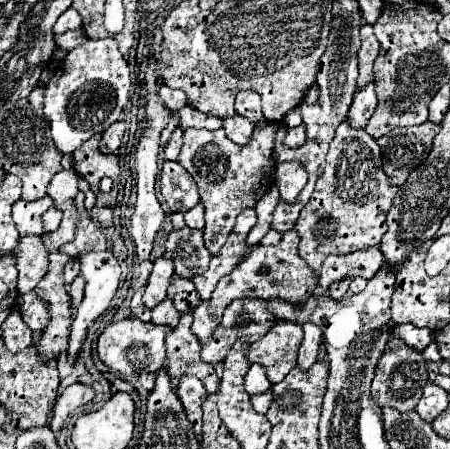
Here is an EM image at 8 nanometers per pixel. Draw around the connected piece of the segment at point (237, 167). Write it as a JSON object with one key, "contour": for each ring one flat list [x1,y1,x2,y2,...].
{"contour":[[266,125,264,129,254,129,250,143,236,145,224,133,224,129,184,129,184,145,180,151,178,163,194,177,202,203,206,207,206,227,204,243,206,249,214,255,226,243,228,233,232,231,236,217,242,209,256,207,260,197,274,185,276,161,272,157,276,125]]}

